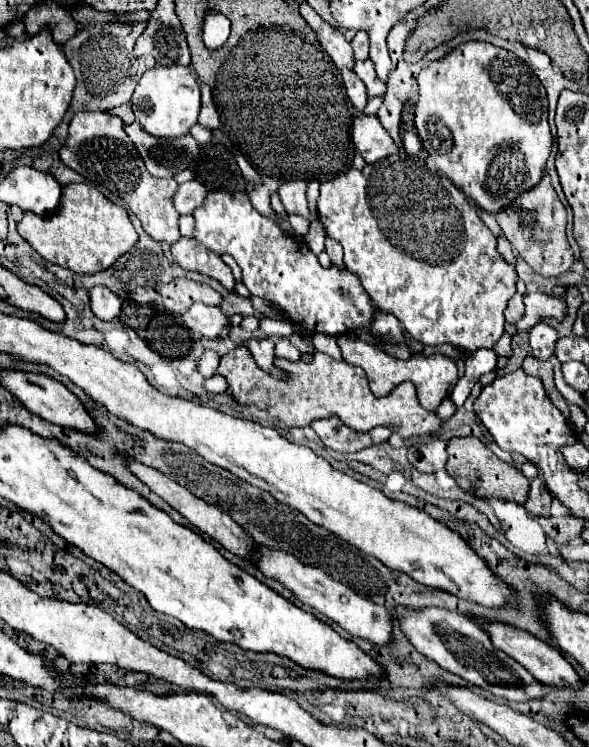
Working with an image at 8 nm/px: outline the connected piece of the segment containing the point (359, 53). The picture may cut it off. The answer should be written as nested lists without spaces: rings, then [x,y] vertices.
[[[358,31],[350,45],[354,49],[354,59],[356,61],[362,61],[362,59],[368,57],[368,35],[364,31]]]

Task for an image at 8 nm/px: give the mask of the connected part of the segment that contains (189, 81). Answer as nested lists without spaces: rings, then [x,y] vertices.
[[[154,67],[148,69],[132,95],[132,111],[136,121],[146,129],[146,133],[154,137],[180,137],[190,131],[190,127],[198,119],[200,111],[200,81],[196,73],[188,67]]]

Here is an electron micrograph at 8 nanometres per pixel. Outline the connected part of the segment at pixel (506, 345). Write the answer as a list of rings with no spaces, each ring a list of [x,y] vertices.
[[[504,332],[493,349],[499,357],[510,358],[510,335]]]

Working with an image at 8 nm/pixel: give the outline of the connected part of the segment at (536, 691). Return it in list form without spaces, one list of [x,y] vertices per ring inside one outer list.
[[[426,607],[422,611],[406,609],[406,613],[398,615],[400,615],[398,625],[404,631],[404,635],[410,639],[410,643],[422,655],[436,661],[442,669],[462,677],[464,681],[476,687],[482,687],[494,697],[502,697],[508,701],[522,703],[546,697],[546,693],[542,691],[542,683],[538,683],[518,661],[510,659],[504,651],[494,649],[486,631],[482,631],[474,621],[438,607]]]

